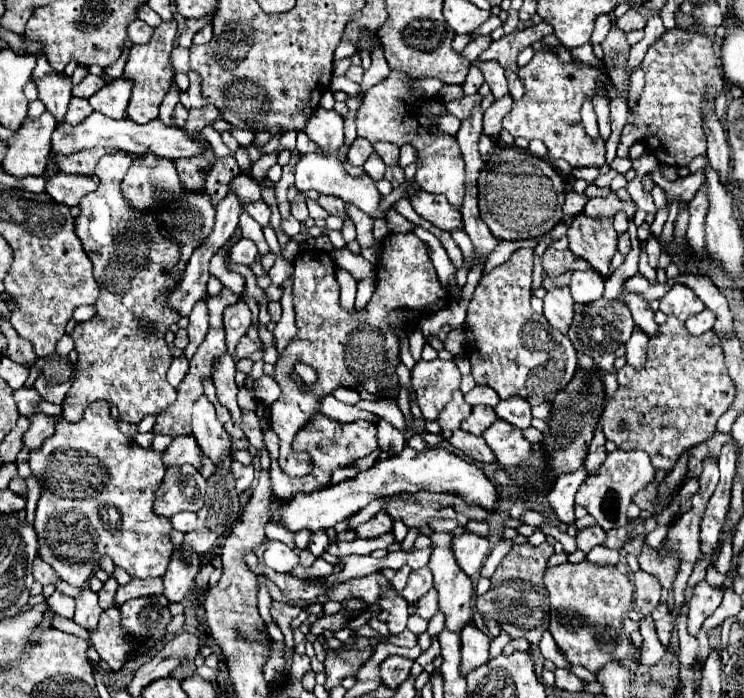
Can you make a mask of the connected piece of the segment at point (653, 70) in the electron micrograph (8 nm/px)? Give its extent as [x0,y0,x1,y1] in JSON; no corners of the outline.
[617,27,725,167]

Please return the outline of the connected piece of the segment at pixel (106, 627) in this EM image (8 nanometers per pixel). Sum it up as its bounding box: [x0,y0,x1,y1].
[89,607,135,671]

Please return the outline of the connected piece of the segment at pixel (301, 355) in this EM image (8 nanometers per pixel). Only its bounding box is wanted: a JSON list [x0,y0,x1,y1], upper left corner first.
[269,233,449,477]

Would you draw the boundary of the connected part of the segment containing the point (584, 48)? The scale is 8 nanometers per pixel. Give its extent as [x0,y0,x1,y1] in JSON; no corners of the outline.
[571,43,603,69]

